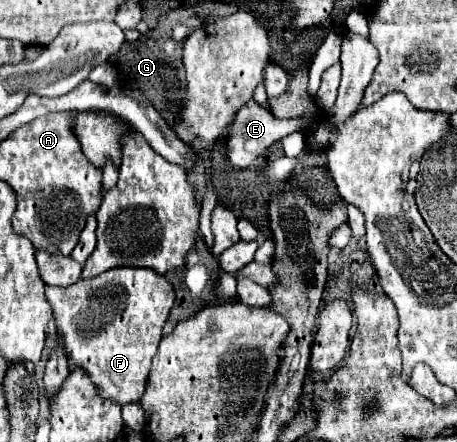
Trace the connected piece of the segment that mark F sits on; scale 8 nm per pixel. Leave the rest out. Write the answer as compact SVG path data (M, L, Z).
M116 267L108 269L92 279L78 279L70 287L46 287L46 299L54 311L58 335L68 357L90 373L92 383L96 385L98 395L104 399L124 403L136 403L144 395L144 387L150 375L152 357L156 355L158 343L162 339L164 321L174 305L174 289L164 275L154 273L152 269L140 267Z

